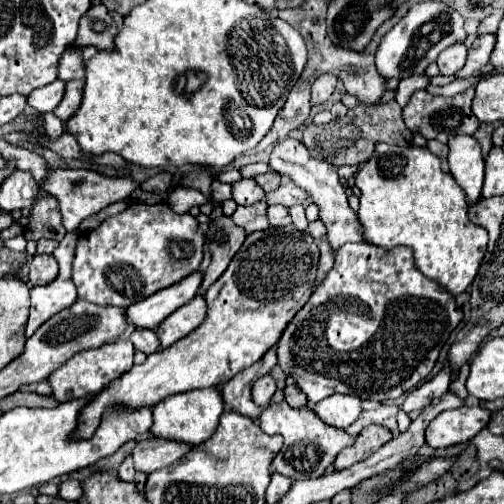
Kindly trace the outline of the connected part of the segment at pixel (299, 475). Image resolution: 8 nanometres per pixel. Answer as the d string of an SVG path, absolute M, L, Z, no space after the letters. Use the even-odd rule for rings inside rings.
M285 400L283 402L271 402L267 408L263 408L259 416L259 426L265 434L281 434L285 438L283 448L273 460L273 468L279 474L287 474L295 480L307 480L307 478L319 478L323 472L335 462L335 456L353 444L353 436L347 434L341 428L325 424L309 406L291 408Z

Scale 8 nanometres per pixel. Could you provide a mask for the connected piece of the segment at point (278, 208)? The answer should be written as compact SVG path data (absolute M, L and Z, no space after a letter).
M281 204L269 206L269 210L267 210L267 220L269 220L271 226L289 226L289 224L291 224L291 216L289 216L287 208L281 206Z

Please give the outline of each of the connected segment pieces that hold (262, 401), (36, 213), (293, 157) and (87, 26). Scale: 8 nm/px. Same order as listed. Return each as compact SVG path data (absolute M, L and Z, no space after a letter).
M265 376L265 378L259 378L255 384L253 384L253 402L257 406L267 406L271 402L271 396L275 392L275 380L271 376Z
M51 194L41 196L35 206L31 208L31 222L25 228L25 236L29 240L41 240L41 238L53 238L61 240L65 236L65 228L61 226L61 212L59 202Z
M285 138L273 148L271 158L269 158L269 168L273 172L281 174L281 176L289 176L319 206L319 220L327 228L327 242L331 244L333 250L337 250L337 246L341 246L345 242L357 242L357 240L363 242L361 228L359 228L359 222L357 222L357 214L347 204L345 186L339 182L339 174L337 174L335 166L331 166L325 160L313 158L309 154L309 150L305 150L303 142L293 140L293 138Z
M103 4L91 6L79 20L77 46L97 46L99 50L111 50L113 38L123 26L123 18L117 12L107 10Z

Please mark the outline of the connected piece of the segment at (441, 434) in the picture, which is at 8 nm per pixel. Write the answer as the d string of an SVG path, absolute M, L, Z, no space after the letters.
M461 406L457 410L441 412L425 430L425 440L431 448L447 448L465 444L487 426L491 412L479 406Z

